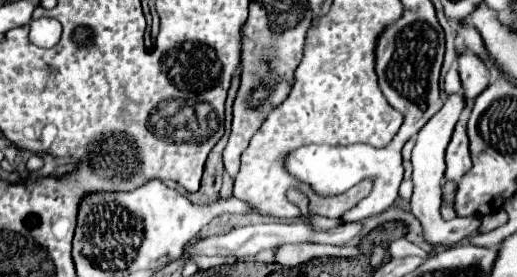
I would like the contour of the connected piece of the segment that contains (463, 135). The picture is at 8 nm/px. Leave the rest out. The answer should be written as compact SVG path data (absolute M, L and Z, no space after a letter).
M469 111L461 115L461 119L455 127L455 135L447 147L445 179L451 179L451 181L459 181L471 169L469 139L467 139L467 117L469 117Z

